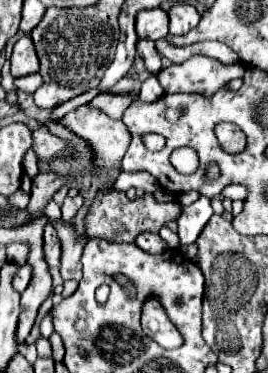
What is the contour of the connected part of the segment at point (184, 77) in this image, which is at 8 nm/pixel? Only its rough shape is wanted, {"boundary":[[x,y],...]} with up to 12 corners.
{"boundary":[[197,55],[165,67],[165,93],[213,95],[245,67]]}

